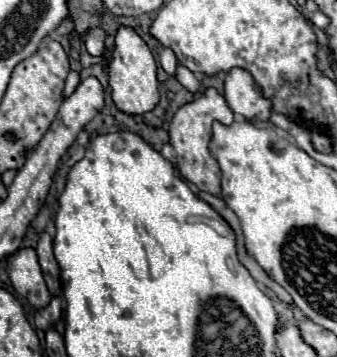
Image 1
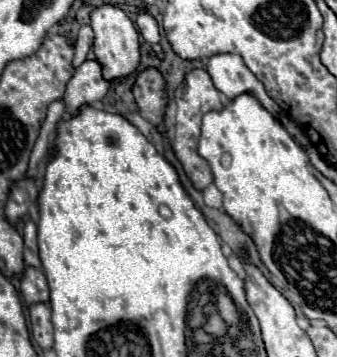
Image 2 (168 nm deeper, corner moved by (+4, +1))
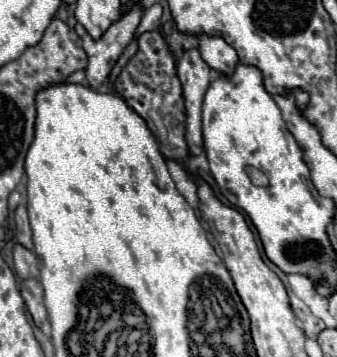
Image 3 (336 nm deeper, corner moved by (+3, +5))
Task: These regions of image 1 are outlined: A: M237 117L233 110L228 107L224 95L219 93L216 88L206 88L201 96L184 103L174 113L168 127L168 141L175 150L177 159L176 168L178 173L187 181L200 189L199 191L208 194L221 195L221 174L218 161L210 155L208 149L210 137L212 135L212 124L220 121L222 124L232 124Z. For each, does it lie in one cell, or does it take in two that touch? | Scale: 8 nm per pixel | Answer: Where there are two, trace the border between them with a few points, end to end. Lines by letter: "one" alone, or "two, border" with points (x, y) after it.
A: one

